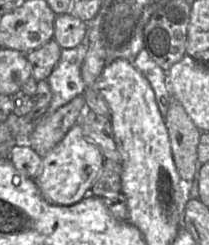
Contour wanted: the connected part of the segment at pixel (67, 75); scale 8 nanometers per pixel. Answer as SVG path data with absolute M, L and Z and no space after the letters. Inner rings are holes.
M87 40L74 48L61 50L57 65L47 78L52 100L45 116L49 116L75 97L83 95L85 83L81 76L81 65L87 53Z

